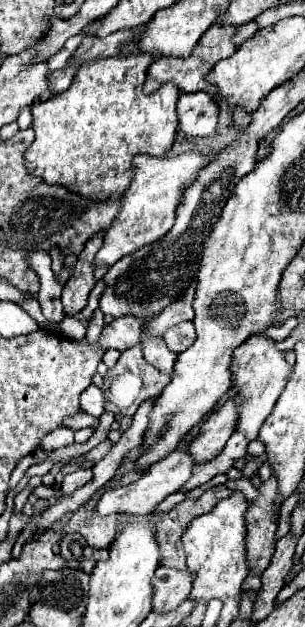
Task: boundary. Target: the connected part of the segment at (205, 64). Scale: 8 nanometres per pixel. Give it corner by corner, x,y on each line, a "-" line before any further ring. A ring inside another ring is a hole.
212,24
204,34
202,38
198,40
198,44
194,46
192,54
188,58
172,58
172,56
162,56
162,58
156,58
152,62
152,66
148,68
148,78
146,78
146,84
144,84
144,92
150,94
154,90
158,90
162,84
166,82
174,82
180,92
206,92
210,94
212,98
218,98
218,88
216,86
210,86
210,82
206,80
206,76
212,72
214,64
220,62
222,58
228,58
238,46
232,42
236,34
236,26
220,26
220,24

